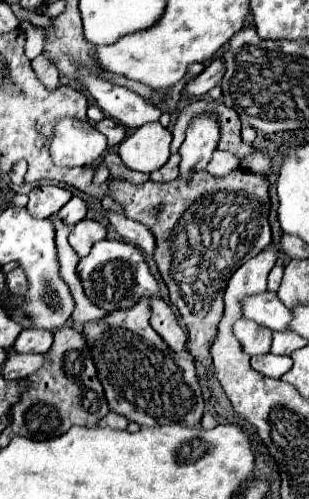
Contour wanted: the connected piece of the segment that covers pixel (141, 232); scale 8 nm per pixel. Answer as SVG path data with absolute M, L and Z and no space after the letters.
M102 209L102 215L108 219L108 223L116 229L116 233L124 241L132 243L142 253L148 253L148 255L154 253L154 235L142 223L136 223L136 221L128 219L124 213L112 211L112 209Z

